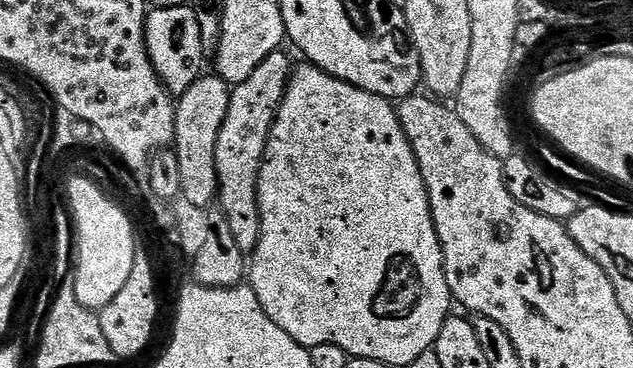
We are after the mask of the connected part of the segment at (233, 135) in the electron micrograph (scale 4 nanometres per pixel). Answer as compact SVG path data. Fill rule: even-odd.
M280 51L270 53L249 75L249 79L234 86L231 91L229 111L225 115L225 123L221 127L221 135L217 137L217 175L219 176L218 208L223 208L222 220L229 223L229 231L233 231L233 240L241 247L244 255L255 252L261 239L261 211L257 203L257 179L261 171L261 163L265 155L267 140L275 122L275 113L287 94L287 84L291 82L293 64Z

